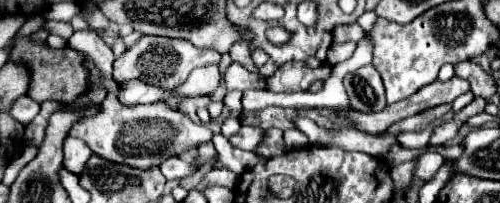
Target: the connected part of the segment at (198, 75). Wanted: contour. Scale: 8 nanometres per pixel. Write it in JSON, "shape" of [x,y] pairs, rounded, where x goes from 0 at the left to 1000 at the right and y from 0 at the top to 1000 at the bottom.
{"shape":[[[430,315],[410,325],[410,335],[390,335],[378,384],[370,394],[370,414],[362,414],[354,433],[354,463],[366,473],[418,473],[442,404],[442,365],[438,335]]]}

